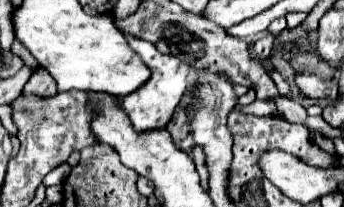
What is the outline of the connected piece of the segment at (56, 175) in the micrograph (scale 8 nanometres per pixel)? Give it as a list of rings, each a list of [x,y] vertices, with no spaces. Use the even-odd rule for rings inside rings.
[[[66,164],[66,166],[58,166],[58,170],[52,170],[44,180],[42,180],[42,184],[48,188],[48,186],[54,186],[54,184],[62,184],[64,182],[64,178],[70,174],[70,166]]]

